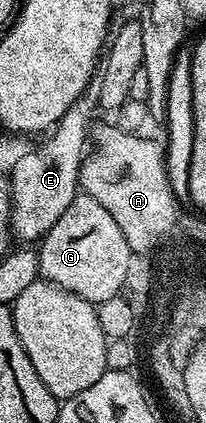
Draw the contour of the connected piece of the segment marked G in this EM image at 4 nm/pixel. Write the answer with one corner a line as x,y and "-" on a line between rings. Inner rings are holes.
82,192
75,195
73,204
69,204
61,220
49,228
37,249
40,275
92,304
109,300
109,296
124,289
122,286
127,282
133,261
129,244
125,236
121,236
121,228
117,228
117,220
113,220
93,196

